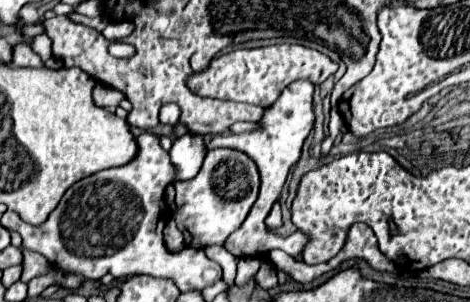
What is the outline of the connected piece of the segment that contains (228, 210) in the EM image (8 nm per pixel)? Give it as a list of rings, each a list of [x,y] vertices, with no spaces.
[[[207,150],[199,174],[187,182],[175,182],[175,190],[177,210],[173,220],[185,236],[185,244],[193,248],[207,248],[213,244],[223,246],[229,234],[243,224],[253,202],[257,200],[259,172],[255,162],[239,150]]]

